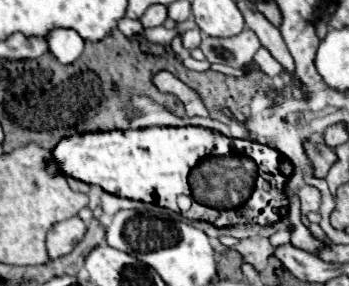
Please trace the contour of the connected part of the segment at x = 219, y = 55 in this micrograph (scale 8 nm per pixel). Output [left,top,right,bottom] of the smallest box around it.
[202,29,260,67]

